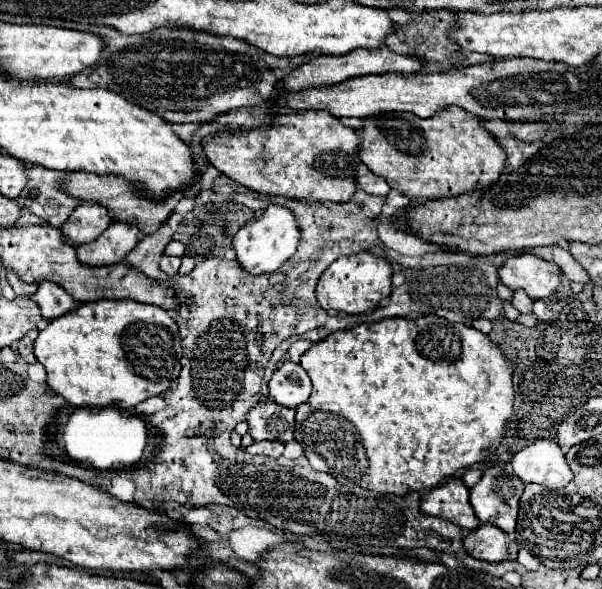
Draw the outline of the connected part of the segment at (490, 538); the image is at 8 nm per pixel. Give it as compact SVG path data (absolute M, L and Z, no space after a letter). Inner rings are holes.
M479 525L475 531L469 531L463 537L463 547L471 557L493 563L515 559L519 549L517 541L495 525Z

